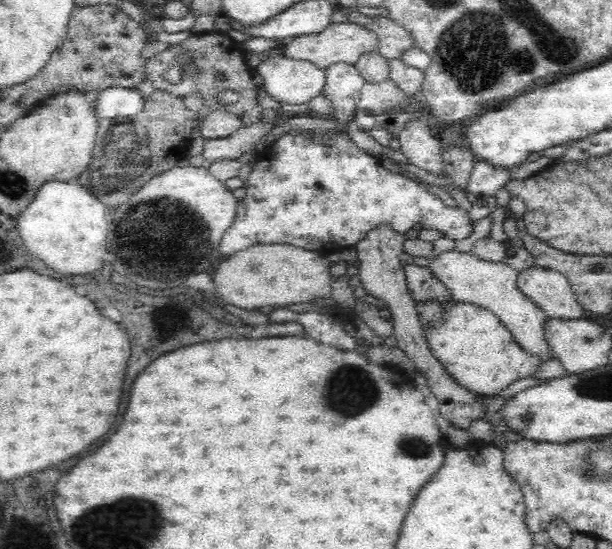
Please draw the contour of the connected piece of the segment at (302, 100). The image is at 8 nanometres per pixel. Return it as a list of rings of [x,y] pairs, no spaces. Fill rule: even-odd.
[[[281,48],[263,56],[255,67],[262,76],[265,90],[275,100],[292,108],[296,108],[299,104],[308,104],[313,98],[322,94],[327,81],[326,70],[318,68],[308,60],[290,57],[289,53],[283,52]]]

